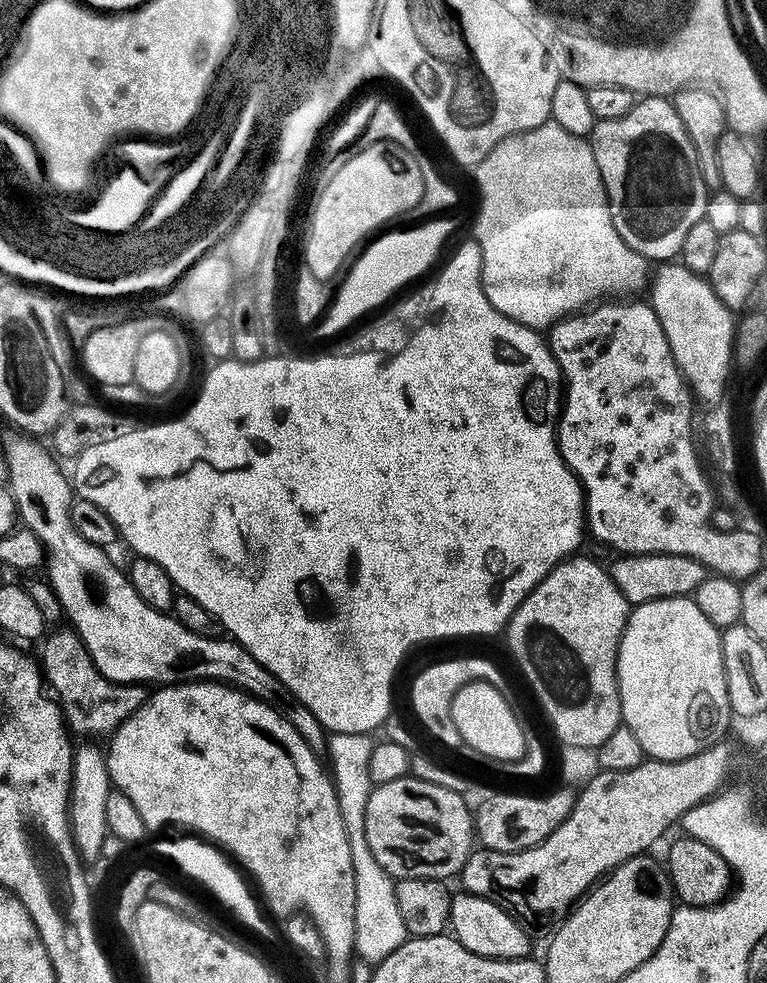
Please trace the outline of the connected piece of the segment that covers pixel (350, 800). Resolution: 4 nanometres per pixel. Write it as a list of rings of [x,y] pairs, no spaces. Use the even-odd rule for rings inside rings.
[[[334,732],[328,737],[326,760],[330,765],[332,783],[336,786],[336,797],[346,826],[346,838],[350,842],[350,858],[354,862],[354,894],[356,895],[356,950],[355,955],[368,960],[373,966],[385,960],[398,946],[409,939],[402,914],[398,914],[396,881],[388,871],[370,854],[366,842],[366,802],[373,790],[372,779],[368,773],[370,754],[374,740],[366,732]]]

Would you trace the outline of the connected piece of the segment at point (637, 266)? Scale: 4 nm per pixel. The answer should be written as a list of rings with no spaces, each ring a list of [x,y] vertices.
[[[549,122],[529,132],[519,132],[516,136],[506,137],[501,144],[494,146],[494,150],[490,150],[482,163],[475,165],[474,172],[476,184],[480,187],[480,213],[476,216],[474,239],[482,250],[482,286],[486,290],[486,298],[490,298],[492,305],[502,314],[506,314],[506,318],[525,324],[527,328],[548,330],[557,320],[563,320],[573,312],[597,303],[601,298],[624,298],[629,294],[640,294],[643,288],[645,291],[650,280],[649,261],[630,246],[626,246],[626,242],[622,242],[621,235],[615,230],[614,222],[611,221],[608,195],[598,174],[598,166],[594,162],[591,143],[585,137],[570,134],[562,130],[562,126]]]

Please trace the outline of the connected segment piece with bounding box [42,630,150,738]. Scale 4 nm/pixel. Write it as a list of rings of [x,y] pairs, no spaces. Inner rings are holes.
[[[67,631],[56,632],[43,641],[42,675],[59,703],[69,733],[76,735],[77,732],[84,736],[80,738],[111,737],[118,726],[122,726],[122,722],[126,722],[126,718],[130,718],[130,714],[137,712],[145,700],[149,699],[149,689],[142,684],[116,684],[107,680],[97,670],[96,663],[80,637],[75,631]]]

